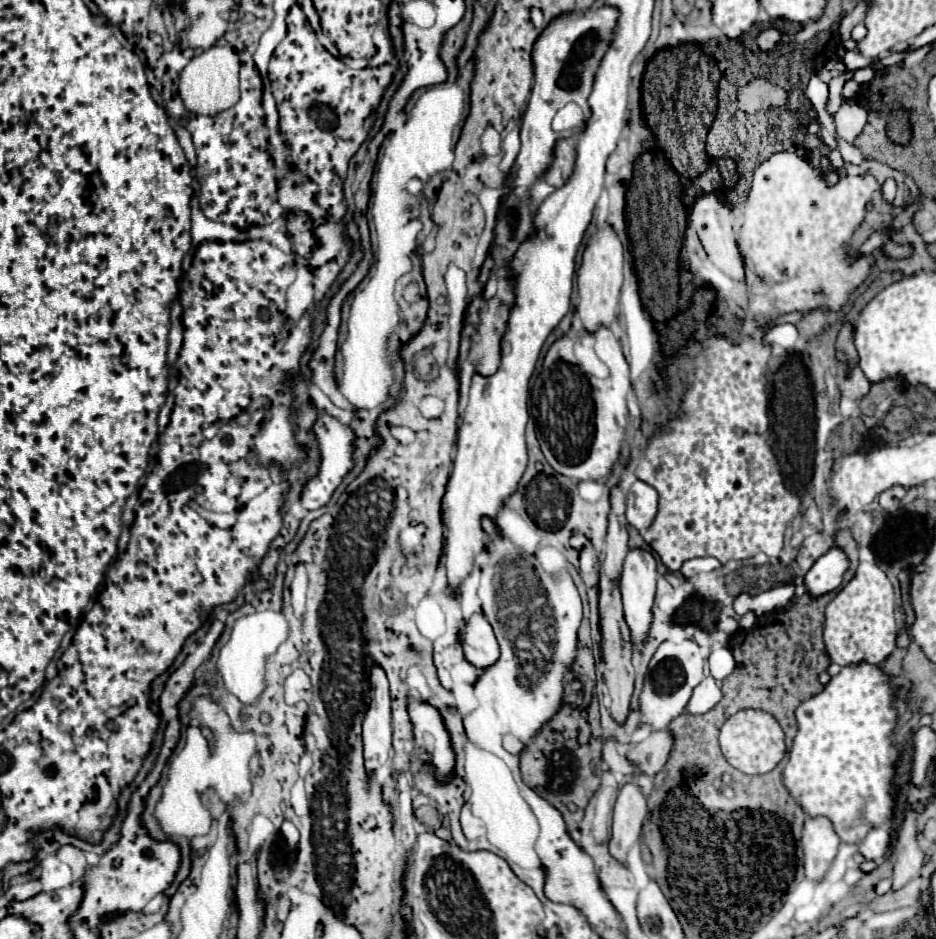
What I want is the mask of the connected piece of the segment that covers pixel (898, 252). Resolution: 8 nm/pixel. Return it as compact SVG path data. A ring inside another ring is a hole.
M888 241L882 249L884 253L888 253L890 257L904 257L904 255L910 255L910 247L904 247L904 245L898 245L894 241Z

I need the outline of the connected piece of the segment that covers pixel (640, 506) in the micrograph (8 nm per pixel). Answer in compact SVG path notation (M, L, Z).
M636 479L630 489L628 489L628 499L626 499L626 519L628 523L642 531L646 529L652 519L656 517L658 511L658 493L654 487L648 483Z

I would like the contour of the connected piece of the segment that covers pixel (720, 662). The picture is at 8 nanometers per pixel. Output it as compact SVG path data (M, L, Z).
M728 647L714 649L708 661L710 661L710 673L712 673L712 677L716 677L716 681L722 681L724 677L728 677L736 665L734 655Z

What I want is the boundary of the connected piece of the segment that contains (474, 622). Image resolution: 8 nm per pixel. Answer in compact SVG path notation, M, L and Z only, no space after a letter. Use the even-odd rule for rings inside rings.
M474 613L466 621L466 625L460 631L460 643L466 659L478 669L494 665L498 661L498 643L490 623L482 613Z

